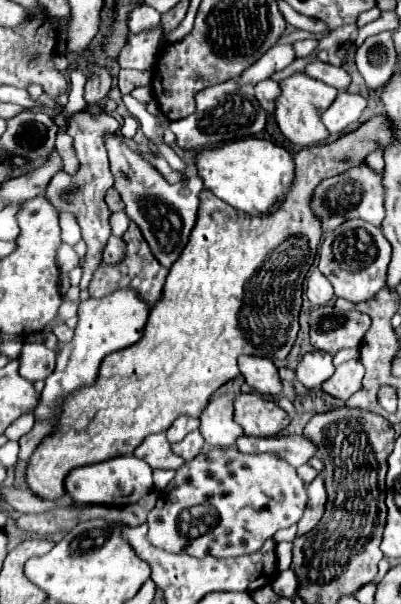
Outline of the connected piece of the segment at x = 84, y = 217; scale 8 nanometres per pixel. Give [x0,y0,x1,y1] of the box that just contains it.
[44,111,121,291]

